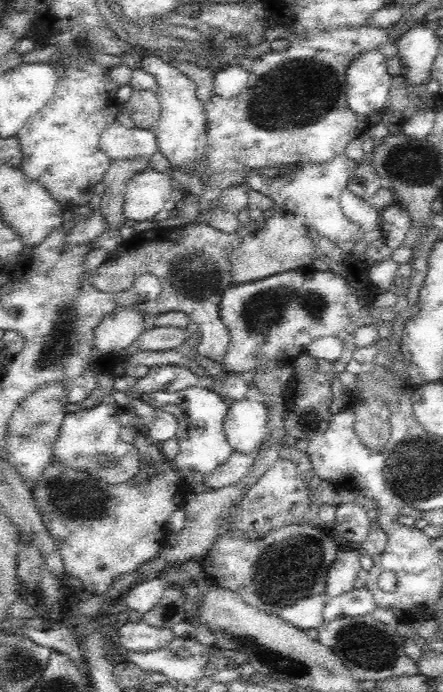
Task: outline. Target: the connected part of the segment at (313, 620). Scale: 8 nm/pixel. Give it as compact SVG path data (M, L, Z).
M295 524L292 526L277 528L275 531L268 533L259 539L246 540L242 539L236 531L230 531L224 529L221 531L219 537L215 540L214 544L209 548L208 552L200 560L201 567L203 568L203 574L207 576L213 582L213 584L219 587L225 588L229 591L237 592L240 598L246 602L246 604L252 605L253 607L259 608L264 612L272 613L273 615L279 616L284 622L293 624L296 628L303 630L309 630L309 628L317 629L320 624L323 623L323 608L326 606L328 596L326 596L326 572L328 568L332 566L332 562L336 560L338 552L338 544L332 540L330 534L326 534L322 528L314 528L312 524Z

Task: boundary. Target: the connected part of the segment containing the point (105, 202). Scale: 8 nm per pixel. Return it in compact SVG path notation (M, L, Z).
M133 157L132 159L111 160L110 168L104 173L105 191L101 195L100 212L107 227L119 230L124 223L123 204L125 186L136 173L148 167L150 157Z

